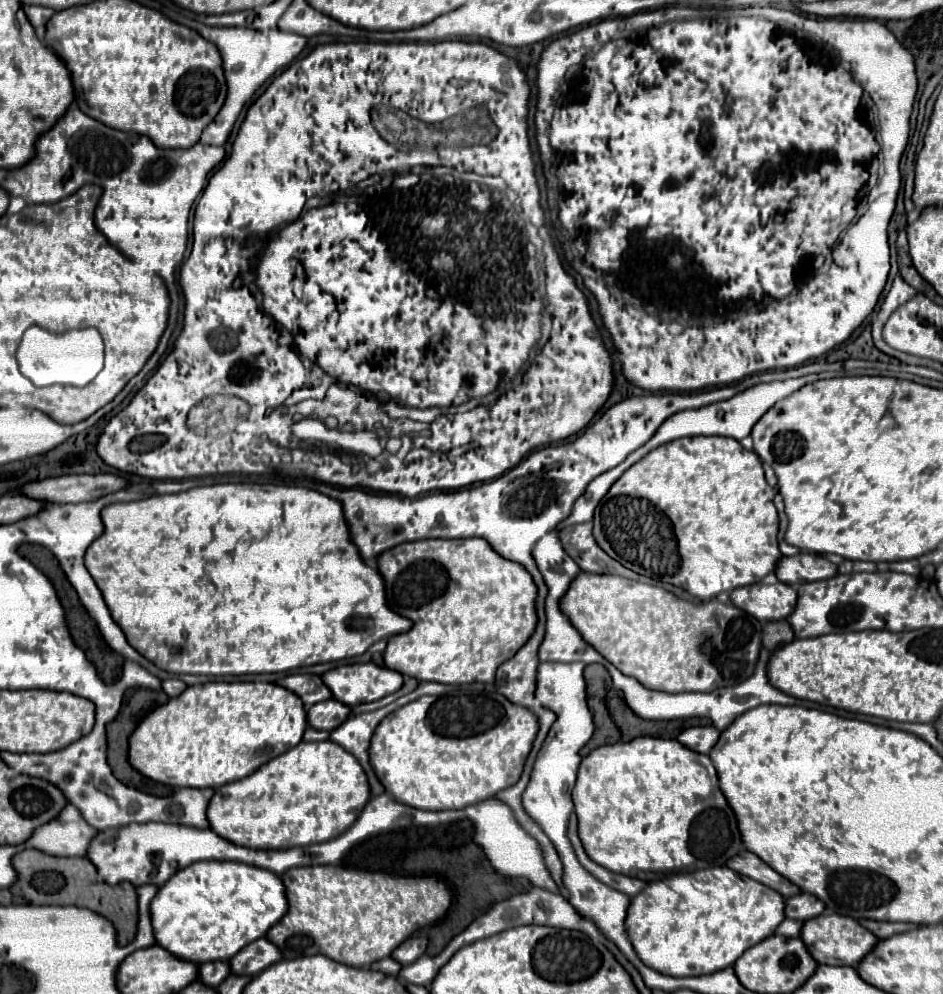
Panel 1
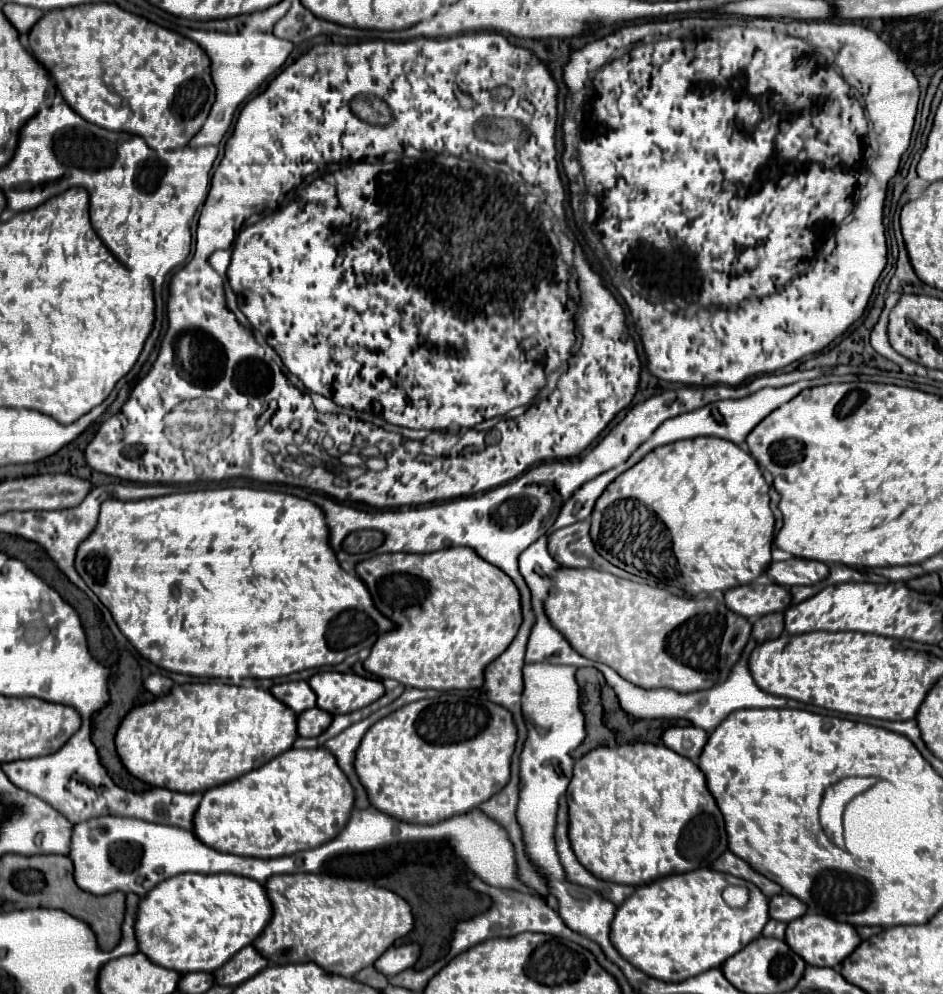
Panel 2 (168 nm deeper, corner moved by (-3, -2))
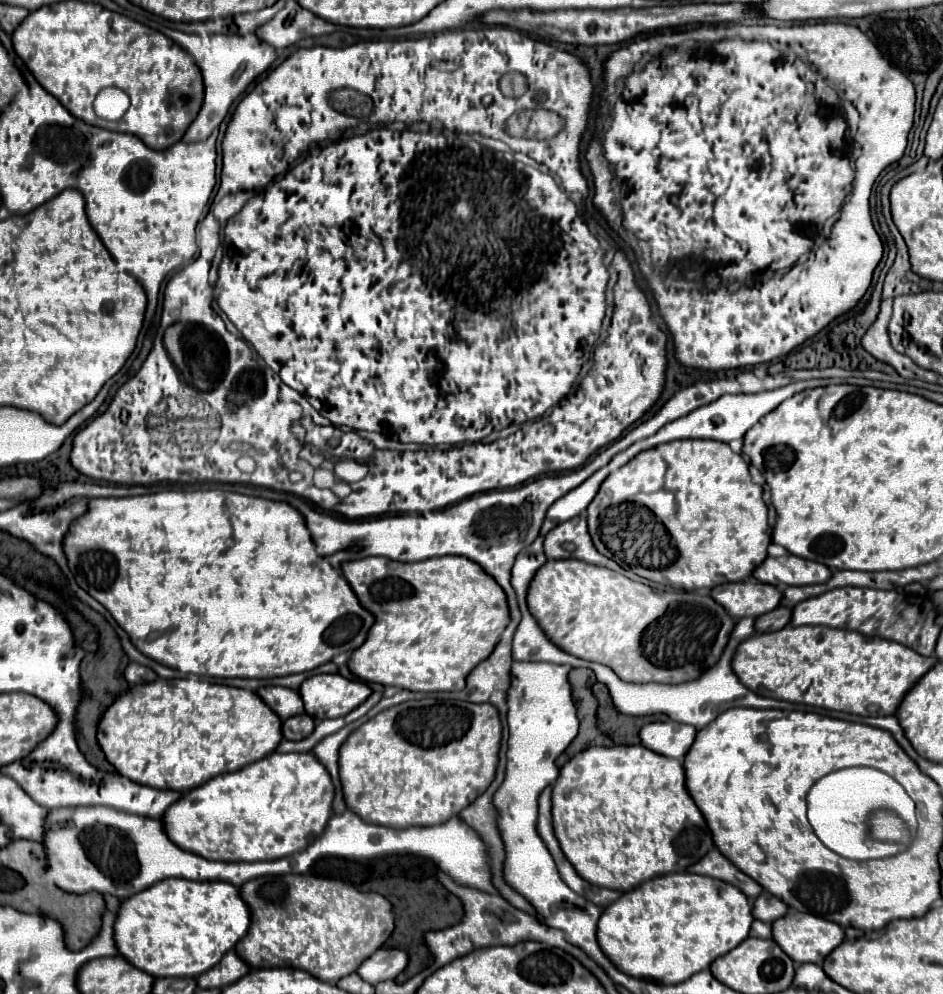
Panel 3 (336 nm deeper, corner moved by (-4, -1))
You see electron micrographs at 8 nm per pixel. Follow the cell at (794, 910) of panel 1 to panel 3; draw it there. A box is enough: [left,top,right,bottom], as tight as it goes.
[754,891,788,923]

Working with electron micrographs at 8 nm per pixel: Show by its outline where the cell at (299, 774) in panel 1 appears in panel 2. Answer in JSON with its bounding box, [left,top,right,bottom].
[193,748,353,858]

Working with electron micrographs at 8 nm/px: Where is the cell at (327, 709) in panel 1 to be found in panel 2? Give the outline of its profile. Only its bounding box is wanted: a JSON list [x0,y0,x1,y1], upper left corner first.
[297,708,333,738]

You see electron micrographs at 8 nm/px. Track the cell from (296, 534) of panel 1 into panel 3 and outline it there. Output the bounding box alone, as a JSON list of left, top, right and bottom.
[64,491,374,679]

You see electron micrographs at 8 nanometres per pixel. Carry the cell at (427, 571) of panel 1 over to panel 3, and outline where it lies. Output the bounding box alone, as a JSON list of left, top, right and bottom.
[342,555,510,691]

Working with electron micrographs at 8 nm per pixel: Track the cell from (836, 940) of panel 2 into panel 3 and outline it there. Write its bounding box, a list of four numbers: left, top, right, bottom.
[772,909,844,965]

